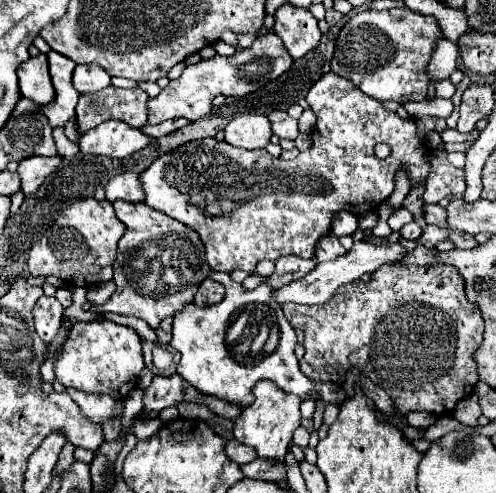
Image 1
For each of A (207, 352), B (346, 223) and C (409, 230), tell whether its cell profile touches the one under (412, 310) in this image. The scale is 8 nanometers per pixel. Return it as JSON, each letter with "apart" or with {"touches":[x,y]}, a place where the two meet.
{"A":{"touches":[315,382]},"B":"apart","C":"apart"}

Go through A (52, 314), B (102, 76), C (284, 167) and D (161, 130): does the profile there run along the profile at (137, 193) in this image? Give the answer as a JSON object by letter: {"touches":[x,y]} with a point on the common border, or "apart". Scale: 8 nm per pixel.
{"A":"apart","B":"apart","C":{"touches":[142,186]},"D":"apart"}

